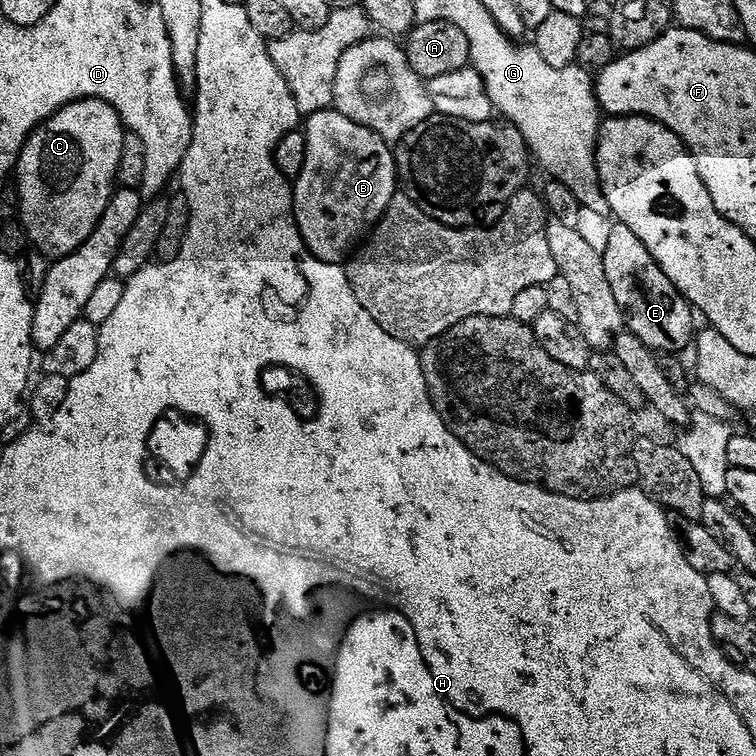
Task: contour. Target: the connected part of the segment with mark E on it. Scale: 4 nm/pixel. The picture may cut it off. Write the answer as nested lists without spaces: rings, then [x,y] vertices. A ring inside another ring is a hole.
[[[613,223],[610,242],[602,255],[606,266],[606,282],[610,282],[610,290],[614,290],[614,302],[618,302],[622,310],[627,331],[642,338],[642,342],[646,342],[646,346],[657,354],[676,354],[681,351],[679,348],[687,344],[689,347],[697,331],[694,309],[676,289],[674,282],[666,278],[650,250],[642,246],[642,238],[638,238],[630,226]]]

